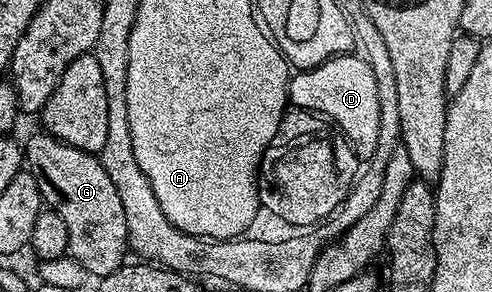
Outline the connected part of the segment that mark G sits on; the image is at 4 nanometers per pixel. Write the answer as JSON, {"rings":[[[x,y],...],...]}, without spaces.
{"rings":[[[40,134],[24,140],[23,159],[28,170],[39,173],[44,186],[53,190],[50,195],[48,192],[47,199],[53,202],[50,203],[52,210],[63,217],[63,225],[67,225],[67,254],[79,261],[90,276],[114,273],[126,262],[125,251],[127,255],[130,250],[127,216],[123,213],[123,201],[119,201],[115,181],[107,177],[107,169],[103,169],[97,155],[75,149],[54,135]]]}

